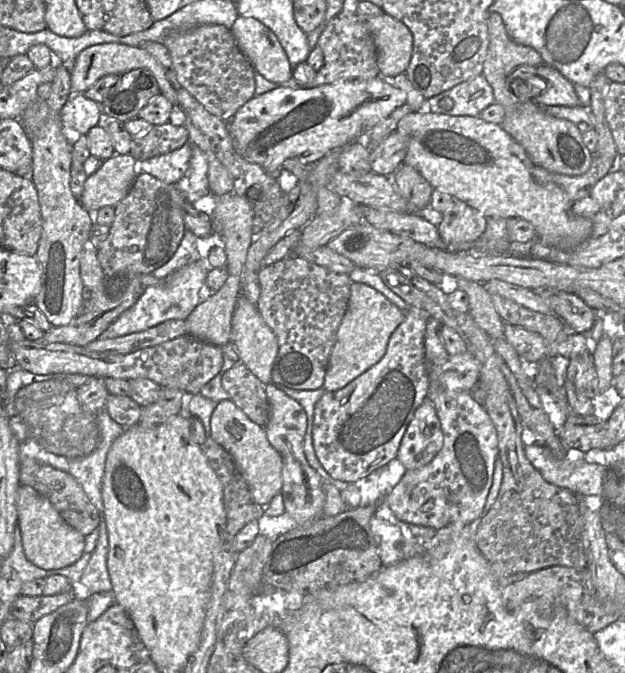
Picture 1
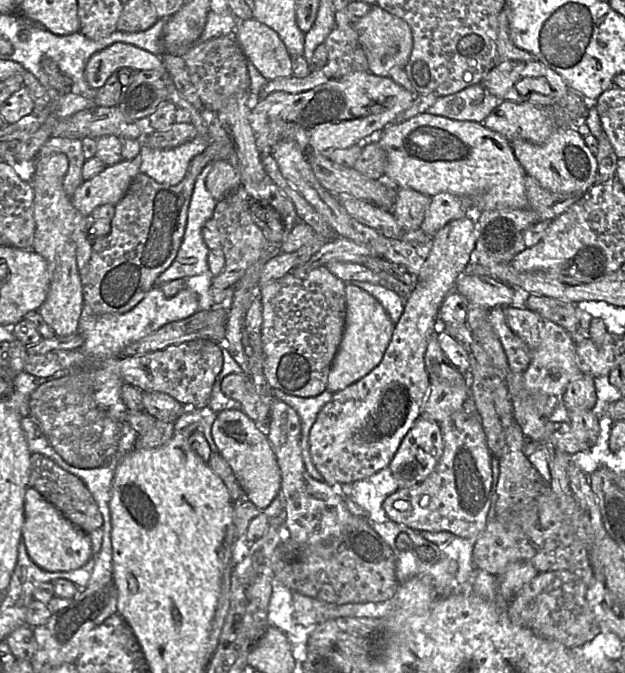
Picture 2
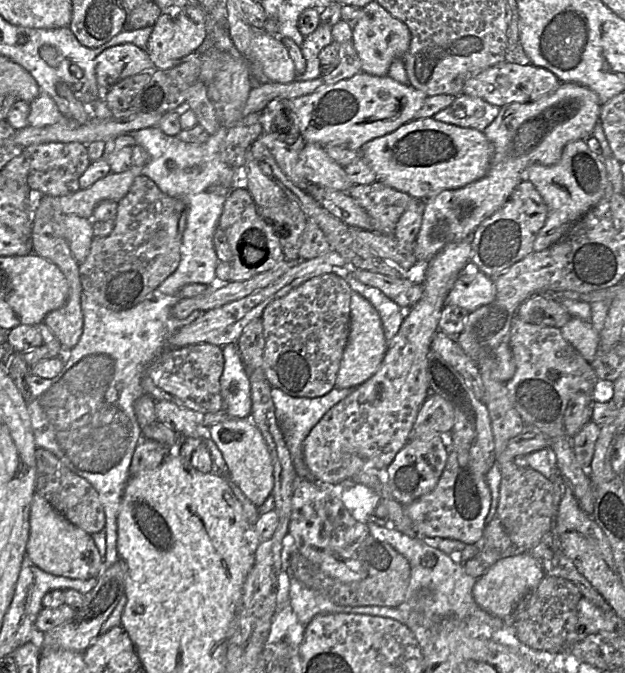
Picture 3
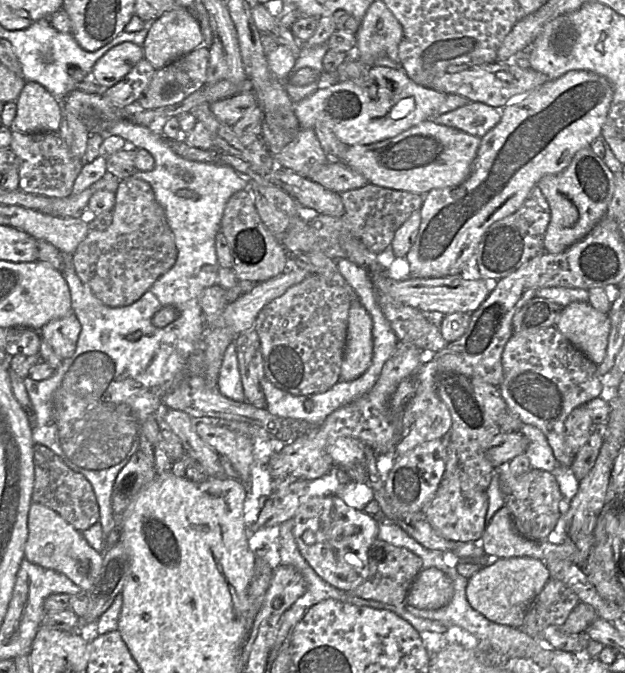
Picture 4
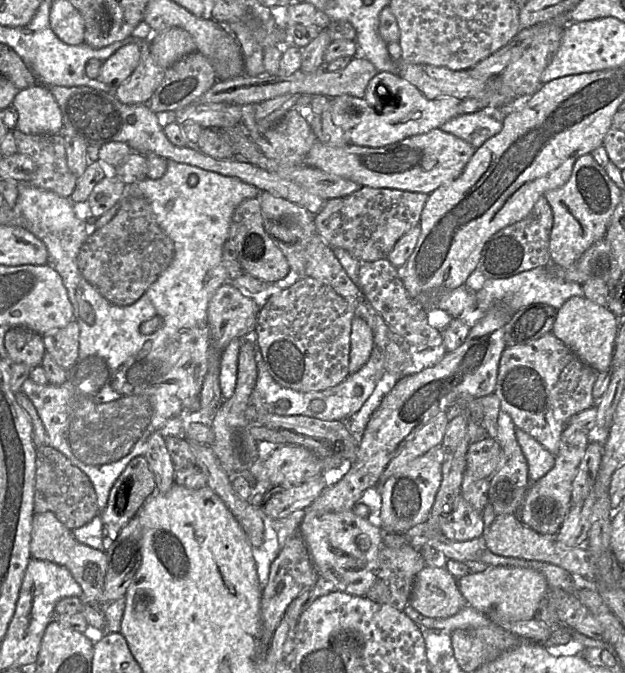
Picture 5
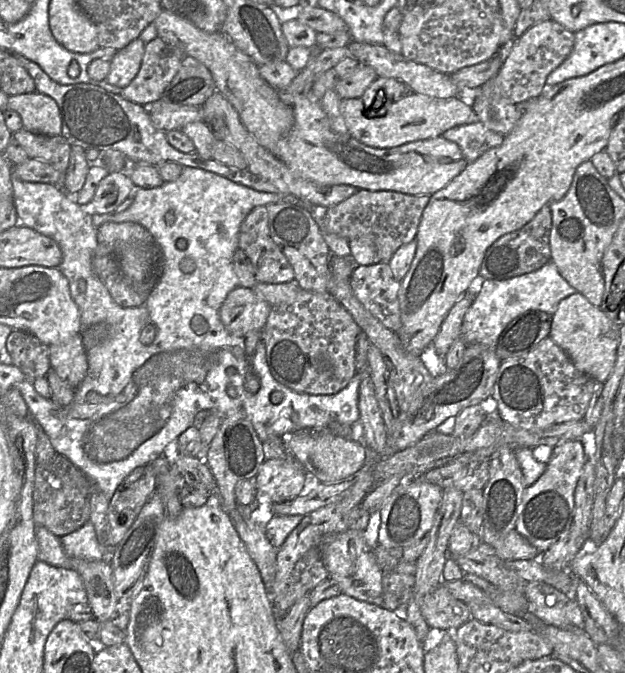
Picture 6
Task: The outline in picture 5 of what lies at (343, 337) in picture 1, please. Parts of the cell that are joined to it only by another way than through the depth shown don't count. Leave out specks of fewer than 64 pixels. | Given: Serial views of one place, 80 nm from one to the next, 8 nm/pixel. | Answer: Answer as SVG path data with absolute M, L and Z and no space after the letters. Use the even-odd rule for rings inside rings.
M354 316L351 325L349 372L354 374L369 360L374 348L373 332L367 322Z

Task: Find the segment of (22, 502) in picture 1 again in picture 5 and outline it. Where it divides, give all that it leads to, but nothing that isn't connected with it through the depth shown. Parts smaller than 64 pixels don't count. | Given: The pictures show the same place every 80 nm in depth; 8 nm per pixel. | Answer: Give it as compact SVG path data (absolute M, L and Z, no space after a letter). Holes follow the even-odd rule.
M52 512L34 513L30 553L32 558L53 562L68 569L83 591L82 600L100 602L108 568L105 551L78 542L73 531L64 526Z

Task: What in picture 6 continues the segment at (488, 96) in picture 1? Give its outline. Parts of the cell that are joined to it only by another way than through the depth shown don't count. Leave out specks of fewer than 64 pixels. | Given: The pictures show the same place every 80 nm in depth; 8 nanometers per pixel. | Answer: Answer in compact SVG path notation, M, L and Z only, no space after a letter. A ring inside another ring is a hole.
M481 121L453 127L442 136L456 143L468 163L478 159L487 150L502 144L502 134L488 129Z

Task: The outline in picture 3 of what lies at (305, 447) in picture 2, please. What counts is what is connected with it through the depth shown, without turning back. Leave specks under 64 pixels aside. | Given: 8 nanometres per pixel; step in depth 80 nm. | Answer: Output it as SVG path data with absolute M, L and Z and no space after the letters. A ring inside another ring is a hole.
M334 387L327 394L316 397L294 397L291 396L279 388L271 388L271 397L275 406L275 416L278 426L283 435L283 439L286 441L288 449L290 451L291 459L299 477L308 479L310 481L319 482L309 471L305 464L303 457L303 443L307 435L312 428L320 421L320 419L337 403L346 398L354 388L337 388Z

